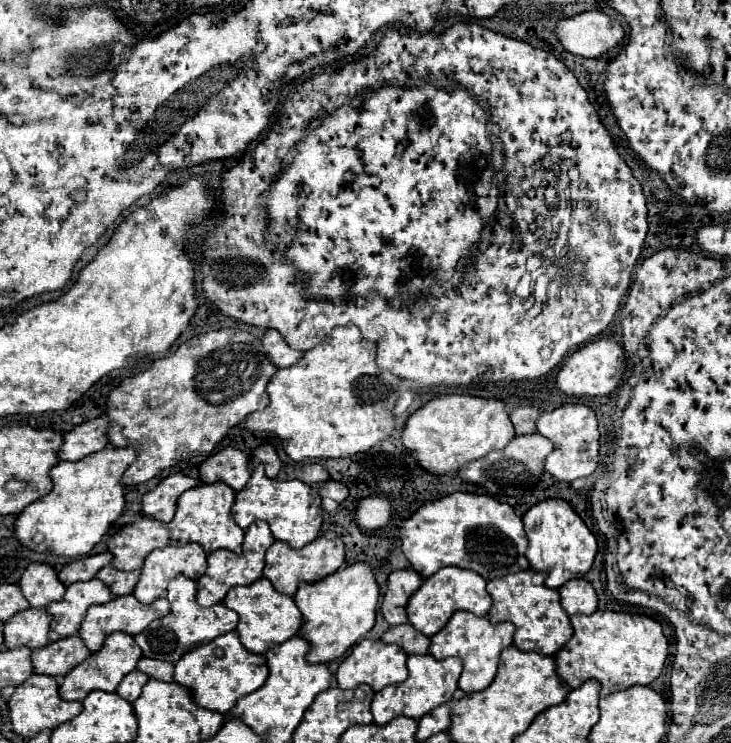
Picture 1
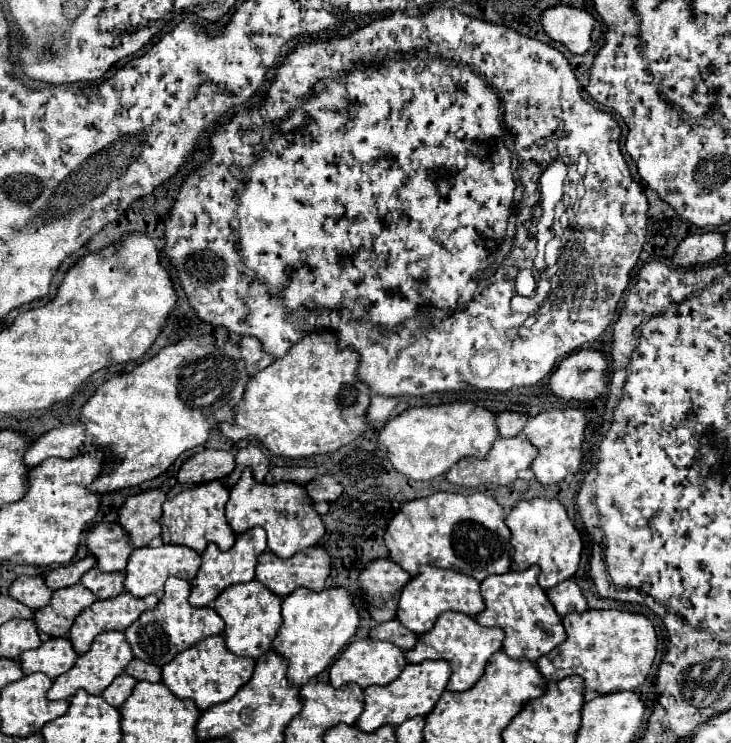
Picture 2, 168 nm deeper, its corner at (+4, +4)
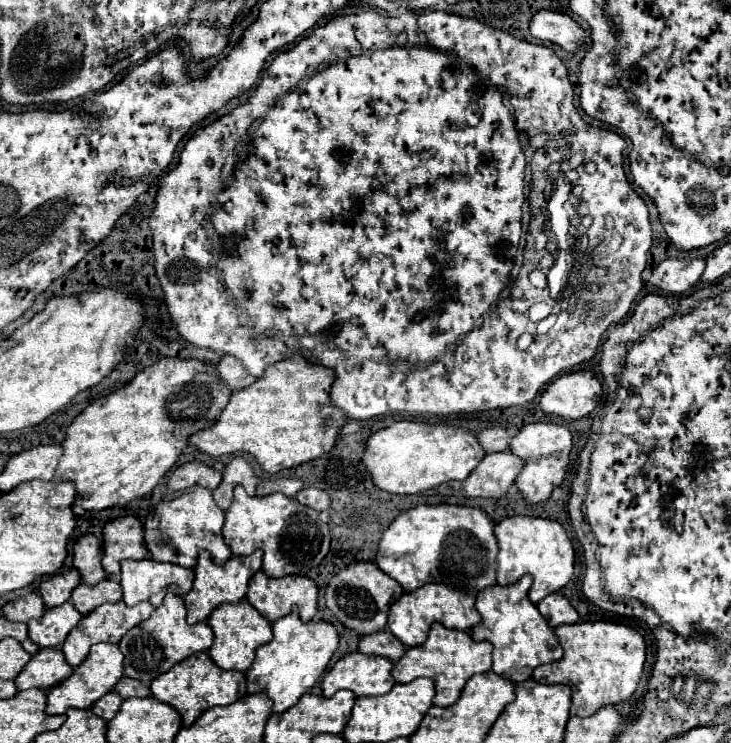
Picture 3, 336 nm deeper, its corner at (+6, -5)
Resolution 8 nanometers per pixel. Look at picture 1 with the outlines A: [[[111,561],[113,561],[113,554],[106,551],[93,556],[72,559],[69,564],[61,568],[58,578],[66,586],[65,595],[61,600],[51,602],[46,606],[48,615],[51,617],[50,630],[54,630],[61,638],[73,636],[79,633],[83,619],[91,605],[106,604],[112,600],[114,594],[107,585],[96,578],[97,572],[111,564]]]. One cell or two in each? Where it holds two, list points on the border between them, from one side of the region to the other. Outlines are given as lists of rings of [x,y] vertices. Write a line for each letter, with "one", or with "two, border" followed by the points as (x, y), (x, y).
A: two, border (95, 578), (91, 577), (75, 581), (66, 587)

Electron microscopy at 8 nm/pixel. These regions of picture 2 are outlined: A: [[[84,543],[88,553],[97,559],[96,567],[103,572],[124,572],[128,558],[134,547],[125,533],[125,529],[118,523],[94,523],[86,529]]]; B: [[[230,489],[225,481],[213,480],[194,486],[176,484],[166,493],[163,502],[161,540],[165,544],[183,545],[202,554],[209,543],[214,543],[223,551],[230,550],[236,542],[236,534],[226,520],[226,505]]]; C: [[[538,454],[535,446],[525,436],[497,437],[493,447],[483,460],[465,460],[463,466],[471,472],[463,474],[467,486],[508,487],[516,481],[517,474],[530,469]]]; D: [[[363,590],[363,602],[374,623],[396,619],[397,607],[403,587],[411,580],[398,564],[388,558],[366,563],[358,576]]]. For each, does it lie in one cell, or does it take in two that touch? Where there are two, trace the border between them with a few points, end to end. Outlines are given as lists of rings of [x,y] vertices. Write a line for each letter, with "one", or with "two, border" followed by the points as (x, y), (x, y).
A: one
B: one
C: one
D: one

